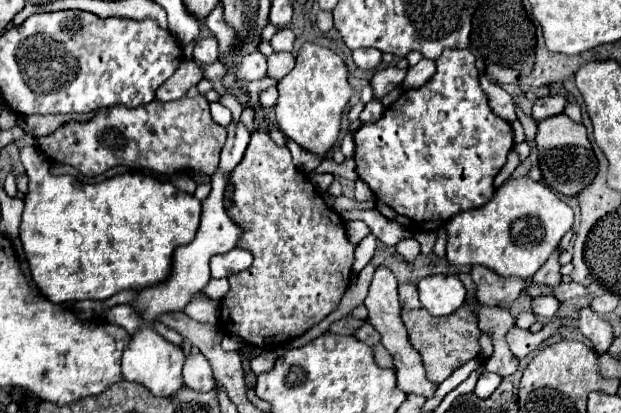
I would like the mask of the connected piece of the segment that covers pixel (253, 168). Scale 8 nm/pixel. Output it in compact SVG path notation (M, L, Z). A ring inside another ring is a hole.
M256 128L242 162L232 172L230 182L234 184L234 194L232 206L226 212L236 220L236 224L240 224L240 228L244 228L236 248L248 250L254 256L254 262L250 268L228 278L230 290L220 302L220 328L226 334L242 338L246 344L274 350L284 342L302 336L308 328L336 310L350 284L354 244L346 238L340 214L324 202L314 184L308 182L308 176L292 164L290 150L286 146L278 146L266 130Z

